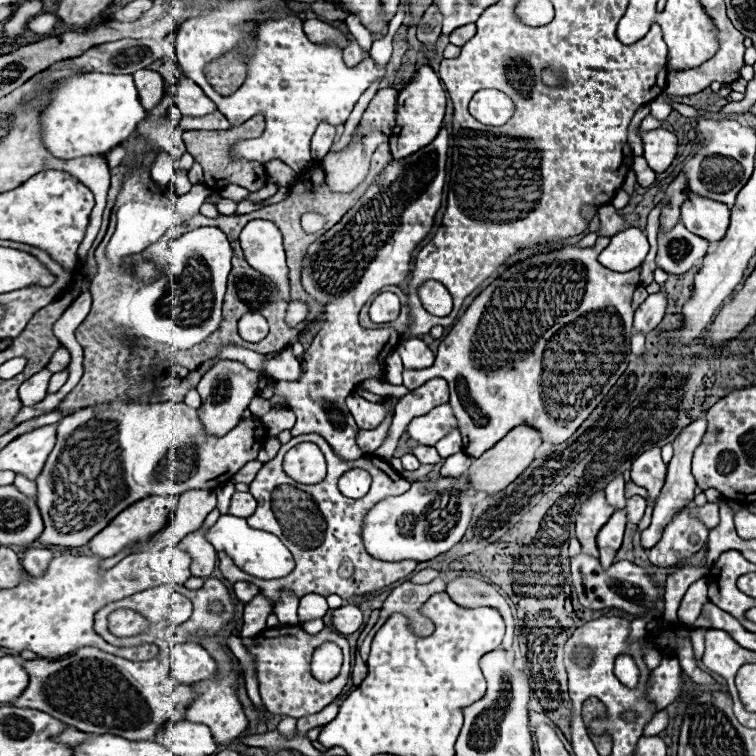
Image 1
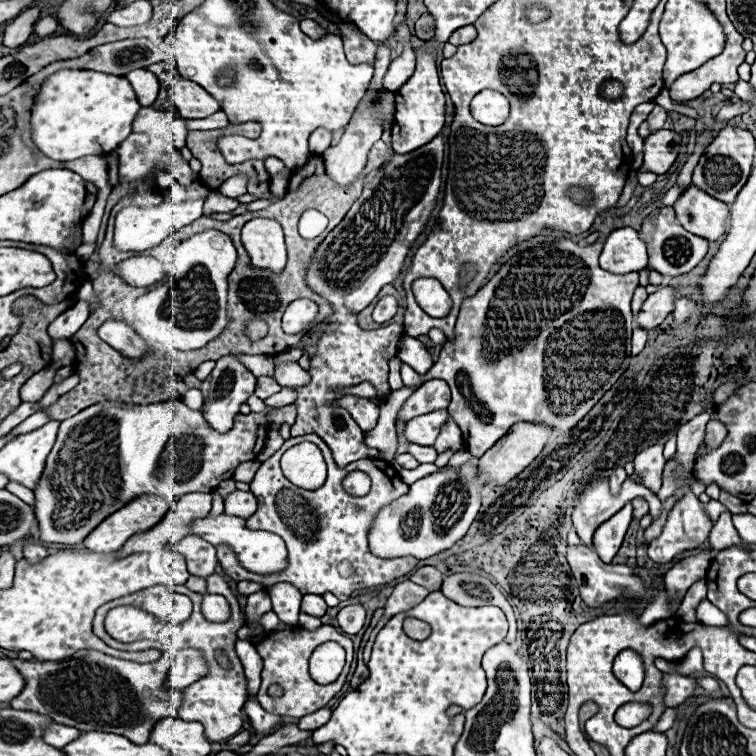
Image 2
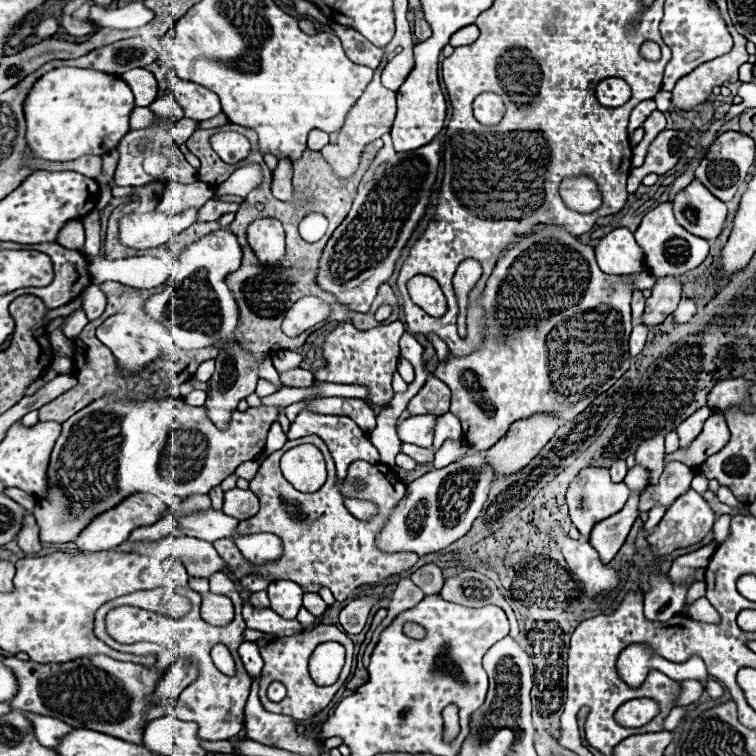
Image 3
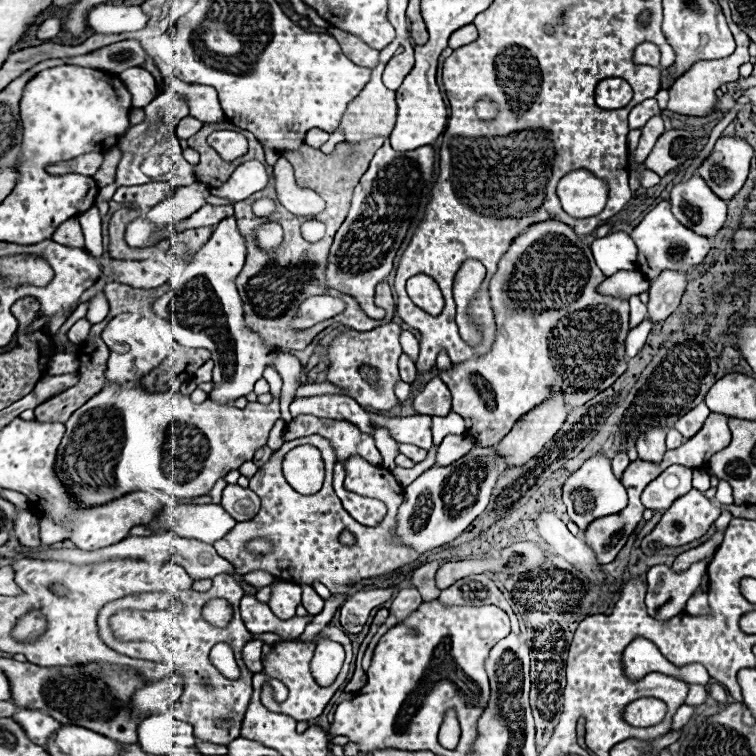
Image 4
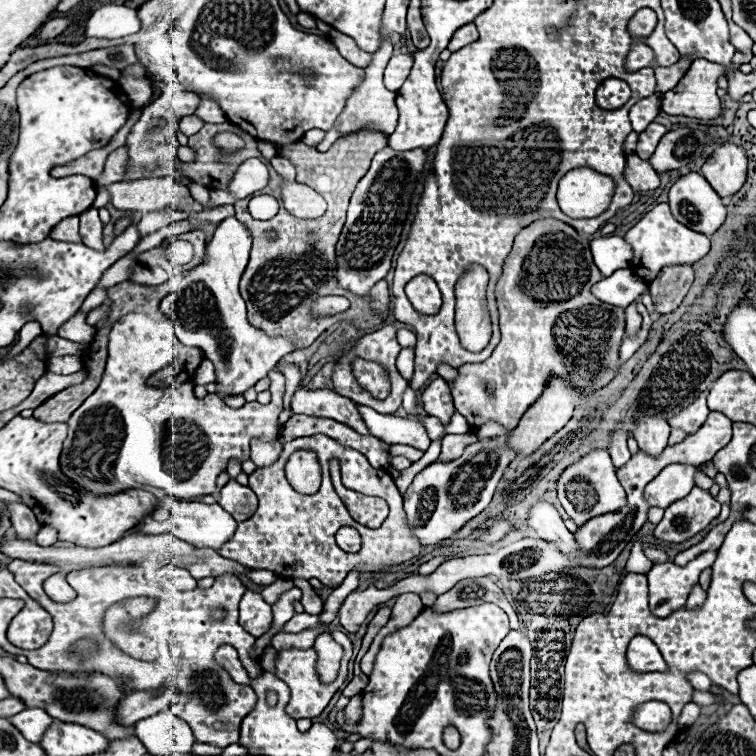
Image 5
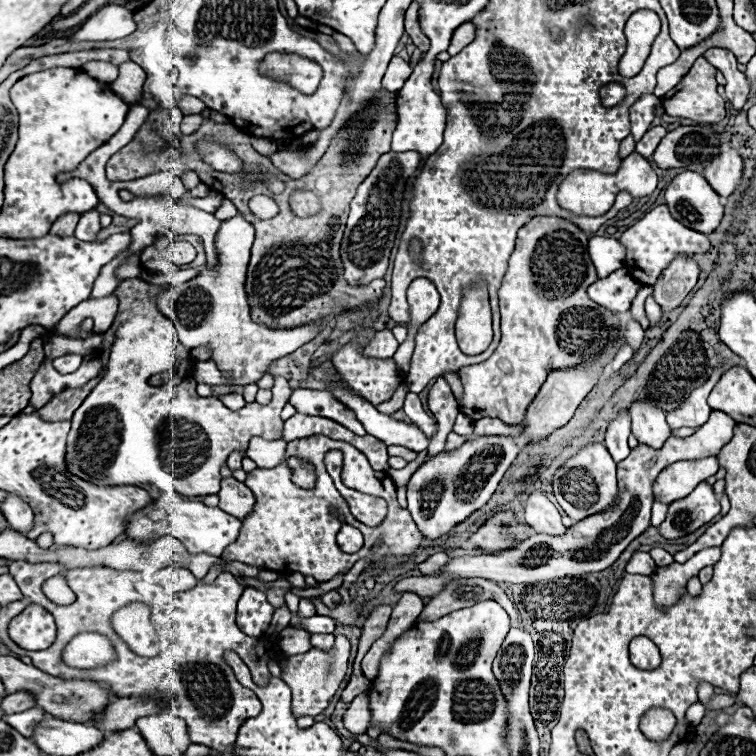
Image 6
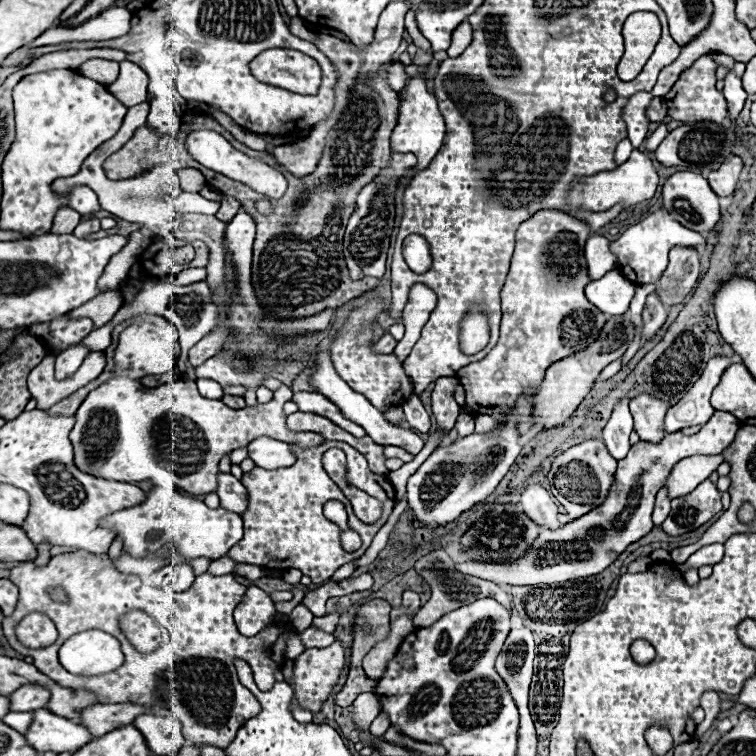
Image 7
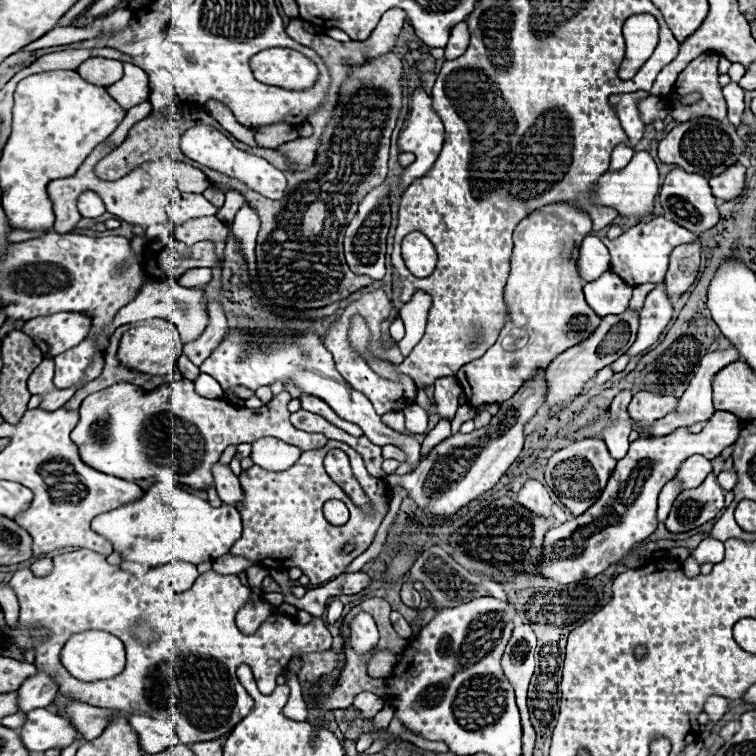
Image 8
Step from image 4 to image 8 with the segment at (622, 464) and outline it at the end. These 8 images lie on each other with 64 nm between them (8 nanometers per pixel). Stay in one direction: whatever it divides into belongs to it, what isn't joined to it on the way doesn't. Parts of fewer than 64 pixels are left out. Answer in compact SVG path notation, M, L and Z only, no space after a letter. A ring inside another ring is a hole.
M622 390L614 400L612 400L612 406L610 406L610 414L612 414L612 420L610 424L604 428L604 434L602 434L602 440L606 442L610 454L620 460L626 456L628 452L628 436L632 432L632 422L630 422L630 416L628 416L628 404L632 400L632 392L630 390Z

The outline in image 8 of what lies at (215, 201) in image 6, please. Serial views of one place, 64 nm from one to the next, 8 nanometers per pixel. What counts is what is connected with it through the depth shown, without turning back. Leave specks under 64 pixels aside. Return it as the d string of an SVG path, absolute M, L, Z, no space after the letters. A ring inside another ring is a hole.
M182 194L180 202L172 210L172 222L182 224L190 218L214 216L214 214L216 214L216 206L208 202L202 194Z

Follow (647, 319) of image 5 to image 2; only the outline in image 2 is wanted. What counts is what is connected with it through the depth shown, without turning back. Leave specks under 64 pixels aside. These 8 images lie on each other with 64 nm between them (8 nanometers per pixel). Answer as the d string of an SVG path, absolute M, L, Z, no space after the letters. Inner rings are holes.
M635 328L632 333L632 354L640 354L647 341L647 331L642 328Z

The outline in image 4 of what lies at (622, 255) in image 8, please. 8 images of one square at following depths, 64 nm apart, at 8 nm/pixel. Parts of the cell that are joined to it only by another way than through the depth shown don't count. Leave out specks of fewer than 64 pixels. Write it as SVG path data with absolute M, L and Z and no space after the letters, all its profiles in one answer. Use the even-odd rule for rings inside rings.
M660 202L654 210L650 210L644 216L644 220L632 230L630 236L638 246L638 270L644 272L650 280L660 276L660 272L664 272L664 270L684 272L692 266L698 266L706 258L706 254L710 252L710 240L684 228L672 216L670 202Z

